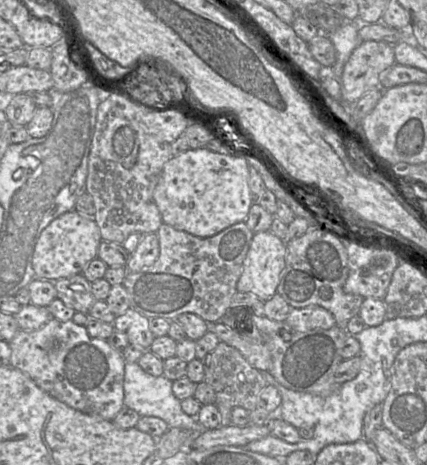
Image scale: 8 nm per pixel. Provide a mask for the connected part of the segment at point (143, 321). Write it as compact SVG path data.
M131 307L113 322L116 331L125 333L130 345L134 345L140 350L150 349L155 336L149 328L149 318L141 315Z

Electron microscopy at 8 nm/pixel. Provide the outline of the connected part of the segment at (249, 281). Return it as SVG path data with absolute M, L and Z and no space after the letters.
M270 230L253 235L243 262L237 291L267 301L277 293L285 268L286 243Z

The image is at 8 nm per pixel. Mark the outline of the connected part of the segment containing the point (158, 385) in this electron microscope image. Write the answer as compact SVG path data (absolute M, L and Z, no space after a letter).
M137 362L125 364L124 375L124 406L135 410L141 416L153 416L164 420L170 428L181 428L200 434L206 429L199 423L197 417L187 415L181 408L181 401L178 400L172 391L173 381L164 375L152 376L147 374Z

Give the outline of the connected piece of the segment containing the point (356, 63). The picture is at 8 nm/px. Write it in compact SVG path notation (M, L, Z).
M361 42L344 65L342 102L350 105L381 85L381 74L395 64L394 47L386 42Z

